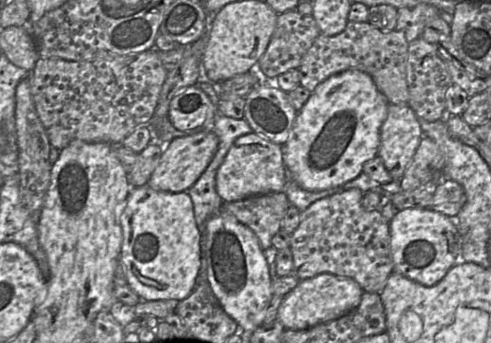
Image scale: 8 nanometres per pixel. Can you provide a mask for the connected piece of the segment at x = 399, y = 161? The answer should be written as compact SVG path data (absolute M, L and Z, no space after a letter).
M389 104L377 155L393 181L401 180L423 136L420 119L408 104Z

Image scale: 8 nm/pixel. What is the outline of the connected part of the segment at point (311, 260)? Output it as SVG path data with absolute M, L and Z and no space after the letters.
M358 188L340 190L330 196L318 199L301 211L299 226L290 236L289 247L293 255L293 276L300 280L321 273L346 276L355 280L364 292L380 293L393 272L393 260L390 249L389 222L379 209L365 210L361 205L364 192Z

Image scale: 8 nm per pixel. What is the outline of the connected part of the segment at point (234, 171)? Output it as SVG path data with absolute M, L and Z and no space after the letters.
M251 132L238 137L229 149L216 174L216 191L225 203L235 202L284 191L286 180L283 147Z

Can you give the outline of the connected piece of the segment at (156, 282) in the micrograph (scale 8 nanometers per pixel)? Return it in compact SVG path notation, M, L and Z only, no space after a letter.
M147 184L133 187L120 213L122 247L120 261L124 266L127 285L145 301L187 298L197 285L201 265L200 231L194 217L193 203L187 192L163 192Z

